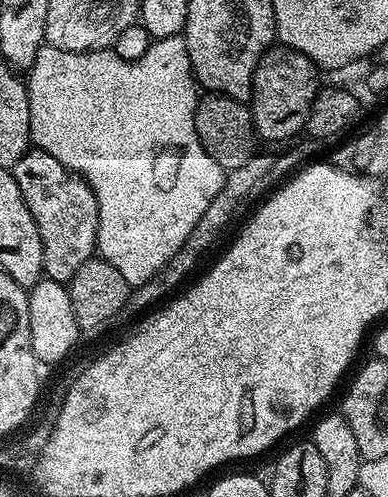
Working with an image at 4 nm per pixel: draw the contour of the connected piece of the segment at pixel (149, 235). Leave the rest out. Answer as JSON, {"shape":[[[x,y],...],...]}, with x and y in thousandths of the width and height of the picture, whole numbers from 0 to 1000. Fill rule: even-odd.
{"shape":[[[459,68],[399,78],[387,89],[387,97],[376,97],[376,109],[343,125],[314,121],[286,99],[180,105],[116,89],[103,95],[80,141],[70,143],[67,171],[72,207],[77,209],[80,292],[90,300],[129,306],[129,314],[139,314],[139,322],[149,322],[168,338],[206,352],[227,368],[253,402],[247,499],[255,517],[294,531],[294,539],[304,539],[314,563],[325,563],[332,579],[374,571],[376,563],[397,553],[397,547],[407,547],[469,499],[474,485],[490,477],[505,457],[523,449],[523,427],[539,416],[552,394],[570,386],[582,352],[572,336],[536,312],[531,298],[521,298],[521,290],[510,282],[510,266],[500,258],[510,167],[503,149],[495,147],[490,105],[479,97],[479,80]]]}

